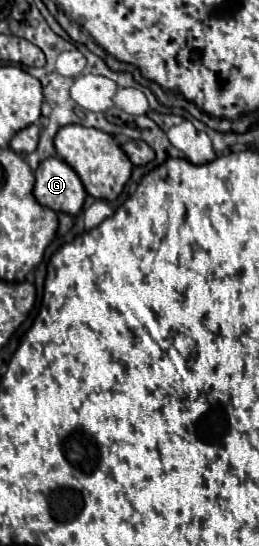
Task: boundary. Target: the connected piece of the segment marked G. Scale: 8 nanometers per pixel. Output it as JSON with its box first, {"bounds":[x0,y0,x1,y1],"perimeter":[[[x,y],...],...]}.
{"bounds":[34,156,86,216],"perimeter":[[[58,156],[40,162],[36,168],[34,198],[56,212],[76,216],[82,212],[86,190],[78,174]]]}

